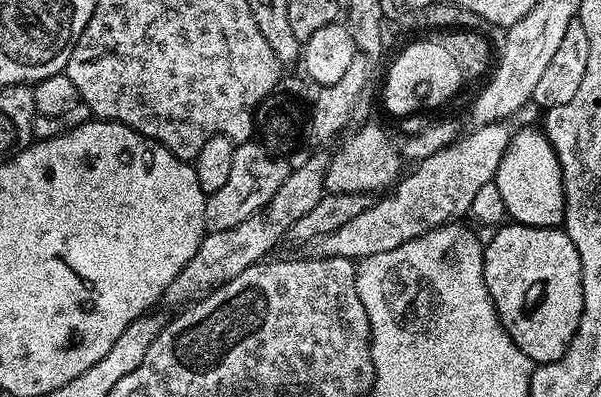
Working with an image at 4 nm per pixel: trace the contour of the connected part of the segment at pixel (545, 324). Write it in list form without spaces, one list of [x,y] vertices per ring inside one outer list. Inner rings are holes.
[[[509,221],[496,232],[484,246],[484,279],[504,331],[533,364],[558,360],[566,352],[578,320],[582,320],[582,260],[578,248],[563,228],[555,226],[523,226]]]

